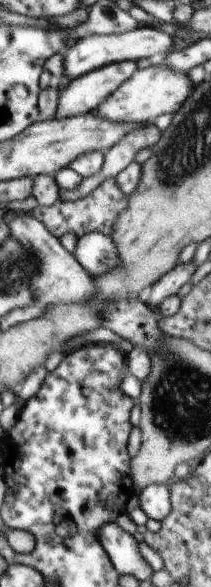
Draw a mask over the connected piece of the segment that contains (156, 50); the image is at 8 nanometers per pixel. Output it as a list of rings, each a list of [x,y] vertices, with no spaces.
[[[142,24],[139,27],[134,27],[131,31],[118,34],[85,36],[78,39],[62,53],[63,75],[72,80],[107,64],[135,61],[142,57],[158,60],[170,52],[171,37],[173,36],[163,33],[158,28],[154,29],[153,26],[148,24]]]

